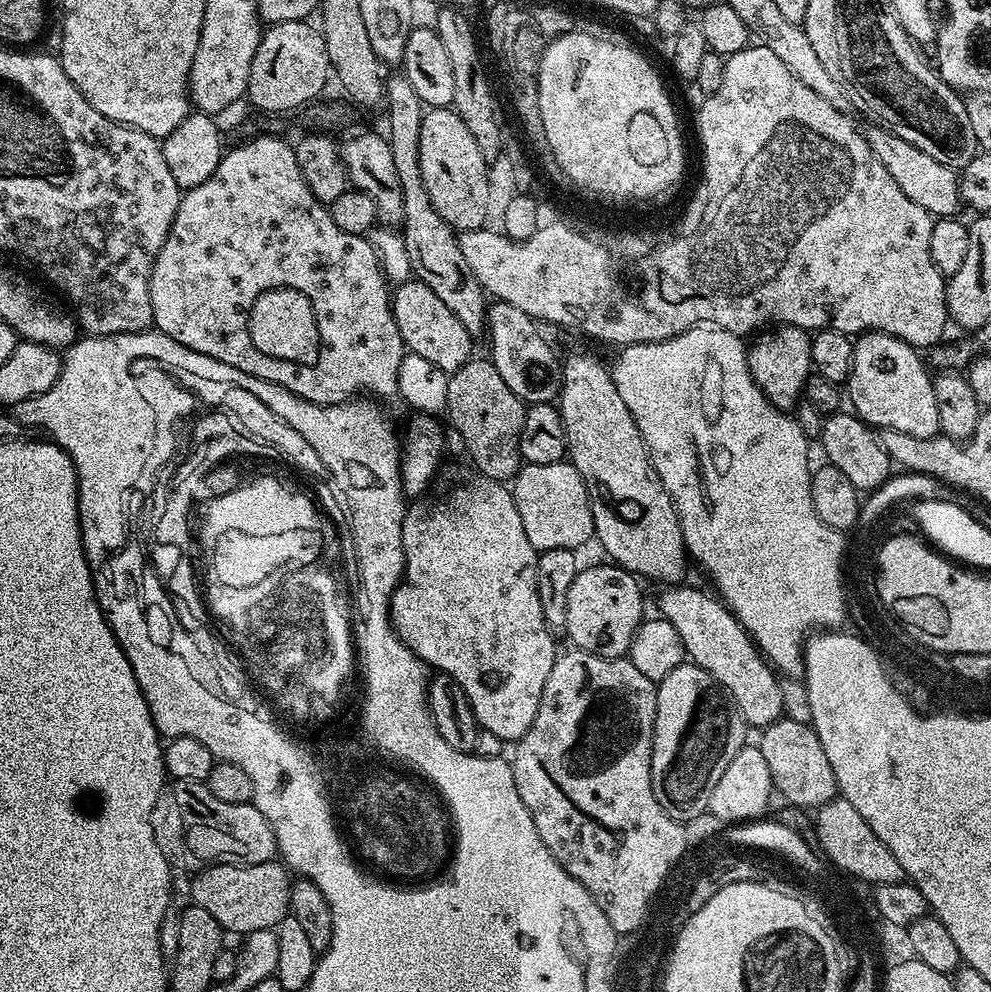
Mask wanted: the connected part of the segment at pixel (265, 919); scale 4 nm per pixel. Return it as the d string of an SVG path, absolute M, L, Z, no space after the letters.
M275 859L261 864L213 864L193 876L191 903L208 911L225 933L275 929L289 915L292 880L289 869Z

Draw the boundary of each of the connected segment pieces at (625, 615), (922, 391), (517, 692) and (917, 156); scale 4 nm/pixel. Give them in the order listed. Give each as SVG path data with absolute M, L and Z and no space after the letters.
M611 562L603 563L593 568L581 567L574 582L570 582L570 594L566 594L566 635L579 651L615 660L627 657L636 628L645 619L644 596L640 593L641 581L633 573Z
M865 332L855 337L852 345L852 369L846 381L846 400L847 403L848 400L852 403L851 411L865 424L880 430L903 430L905 434L914 434L914 438L937 435L940 432L938 402L934 398L932 376L924 369L920 356L921 353L902 342L902 338L894 338L885 332Z
M479 474L471 475L465 480L458 481L453 488L446 489L441 496L429 495L427 498L417 499L407 505L404 521L400 523L404 547L404 578L392 591L390 615L392 627L419 660L424 661L429 669L449 676L454 682L458 682L458 686L462 686L474 710L477 725L490 730L490 734L496 734L505 742L515 742L523 738L526 730L530 730L534 722L534 714L538 714L538 702L542 702L542 686L546 686L546 678L550 678L550 670L556 661L558 647L556 648L556 640L552 637L555 636L553 629L548 627L546 618L542 614L542 602L538 602L538 578L536 577L538 553L534 546L530 546L530 538L526 538L526 529L522 527L518 506L514 506L511 487L499 480L487 480L485 476Z
M879 126L869 129L866 135L870 150L874 150L874 158L878 158L882 166L886 166L886 174L894 178L894 182L902 189L902 194L910 198L910 202L918 202L918 206L922 206L922 210L926 210L933 218L952 218L959 213L956 211L962 208L962 197L957 169L938 162L938 158L930 158L926 150L910 146L910 142L906 142L906 138L898 138L898 134L887 132Z

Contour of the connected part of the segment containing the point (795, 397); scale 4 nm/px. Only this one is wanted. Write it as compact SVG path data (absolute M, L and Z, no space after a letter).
M781 325L759 335L748 351L748 365L755 384L767 400L780 411L795 409L812 372L811 335L800 327Z

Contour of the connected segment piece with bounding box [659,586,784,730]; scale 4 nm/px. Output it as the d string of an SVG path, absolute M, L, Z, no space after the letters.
M668 586L661 591L664 593L660 596L659 615L678 630L687 659L716 679L739 710L745 725L753 724L756 730L763 730L781 719L784 711L780 680L773 666L760 655L747 630L715 595L707 596L696 588L684 587Z

